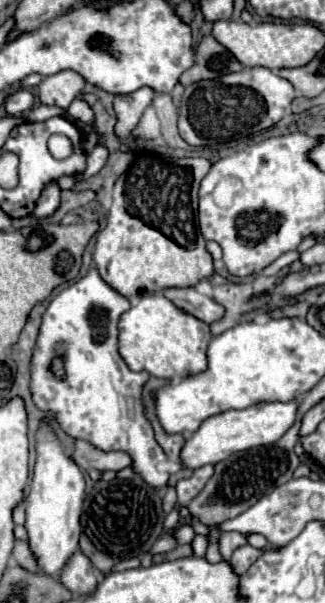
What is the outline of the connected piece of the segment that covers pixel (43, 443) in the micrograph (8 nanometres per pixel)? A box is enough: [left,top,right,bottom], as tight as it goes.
[27,423,85,575]

